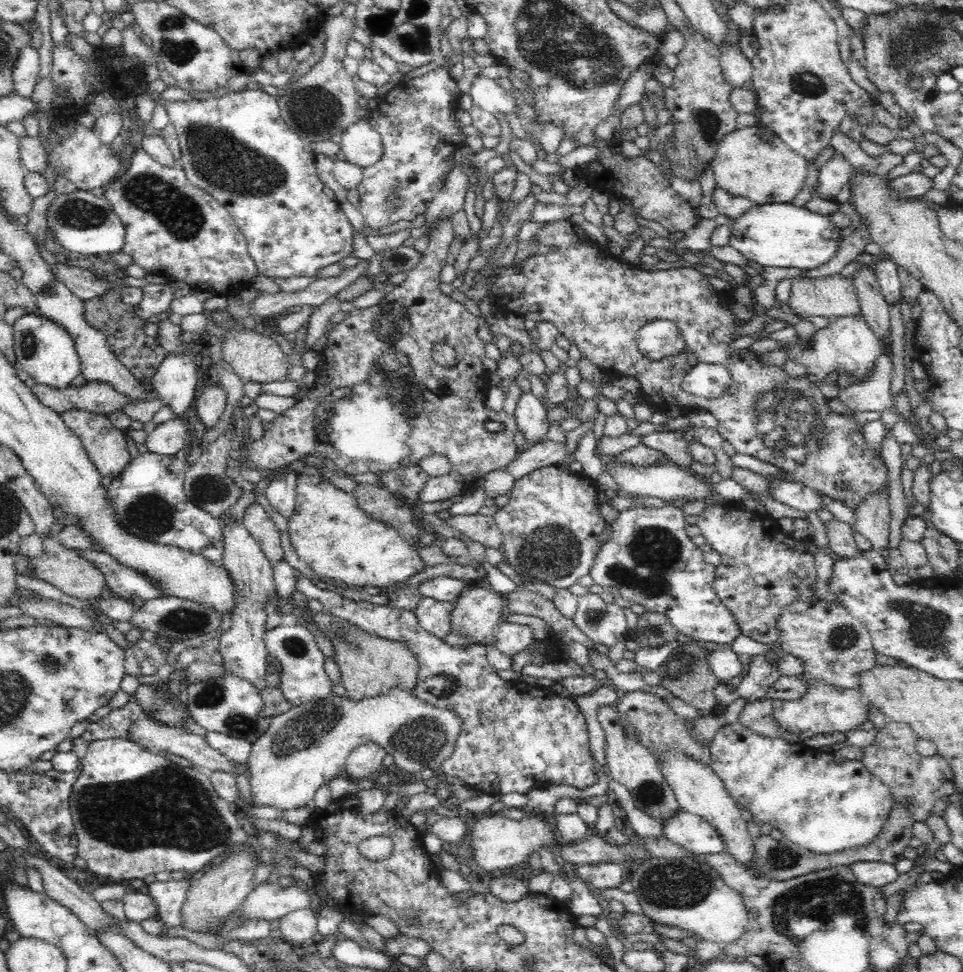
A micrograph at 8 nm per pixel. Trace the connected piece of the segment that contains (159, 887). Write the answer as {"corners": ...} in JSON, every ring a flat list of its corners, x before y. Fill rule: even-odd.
{"corners":[[193,877,181,880,170,879,167,882,154,881,148,886,148,893,157,906,157,915,166,926,180,926,182,924,182,906,186,902,186,894,190,890]]}

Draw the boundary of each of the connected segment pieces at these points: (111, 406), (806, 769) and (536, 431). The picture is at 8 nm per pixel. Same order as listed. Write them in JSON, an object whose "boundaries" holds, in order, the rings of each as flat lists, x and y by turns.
{"boundaries":[[[85,381,81,386,70,384,63,389,36,383,30,389,42,401,42,405,50,407,60,416,72,409,110,414,122,411,122,406,132,402,130,397,114,389,110,383]],[[735,721,720,727,713,737,710,752,711,763,709,765,722,779,726,790,728,790,730,796,732,796,740,808,750,810,754,820,759,824,768,822,772,826,772,829,781,831,786,841,790,841,800,846,800,848,816,854,832,854,832,852,840,852,840,850,854,850,854,848,860,848,860,846,868,846,868,844,877,840,877,837,883,832,884,824,886,820,888,820,894,805,894,795,892,795,892,791,890,791,890,786,884,783,878,775,874,775,872,771,868,771,862,761,845,760,840,756,839,752,823,751,821,748,808,747,803,743,790,744,783,738,766,738,750,730,750,728,744,726,740,721]],[[529,391,521,394,513,415,517,428,525,436,526,446,532,446,548,439,547,432,550,424,560,427,560,420,548,422,545,419,547,412,548,410,543,407,543,401,538,399,533,393]]]}

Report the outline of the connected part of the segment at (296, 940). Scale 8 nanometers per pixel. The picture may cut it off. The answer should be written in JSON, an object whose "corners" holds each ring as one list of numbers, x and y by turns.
{"corners":[[316,908,293,910,279,920,279,929,286,942,298,946,306,938,312,938,316,934,317,922,318,910]]}

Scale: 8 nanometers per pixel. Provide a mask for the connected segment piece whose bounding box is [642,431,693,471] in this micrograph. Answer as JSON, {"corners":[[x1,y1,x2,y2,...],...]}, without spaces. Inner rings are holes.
{"corners":[[682,431,653,432,642,436,642,443,667,455,670,463,689,468,693,458,690,455,690,443,684,439]]}

